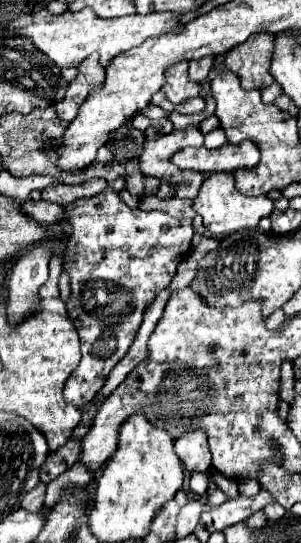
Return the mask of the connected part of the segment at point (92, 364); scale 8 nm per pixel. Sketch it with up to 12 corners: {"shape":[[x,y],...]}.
{"shape":[[74,200],[66,308],[84,408],[190,252],[186,216]]}

